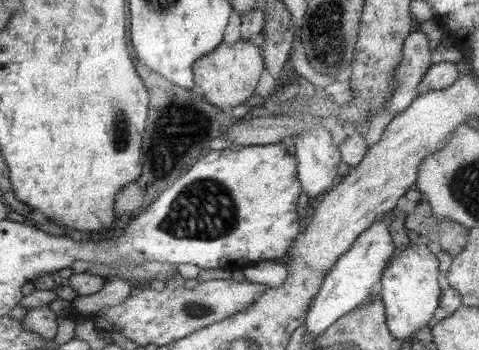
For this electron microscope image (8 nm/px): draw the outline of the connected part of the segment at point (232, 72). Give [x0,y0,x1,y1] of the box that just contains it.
[192,40,264,107]

